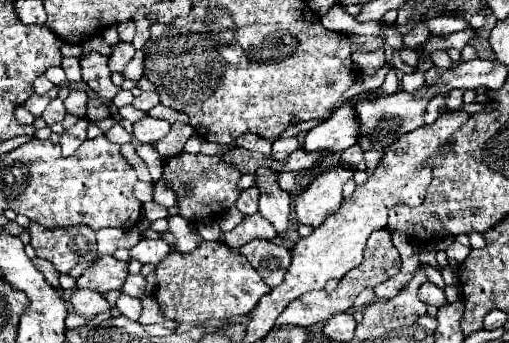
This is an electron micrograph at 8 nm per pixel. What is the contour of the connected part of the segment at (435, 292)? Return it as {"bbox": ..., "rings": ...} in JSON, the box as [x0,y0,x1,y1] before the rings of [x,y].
{"bbox":[419,281,445,307],"rings":[[[425,281],[421,287],[419,287],[419,299],[427,305],[435,305],[435,307],[441,307],[445,305],[445,293],[441,287],[433,285],[431,281]]]}

